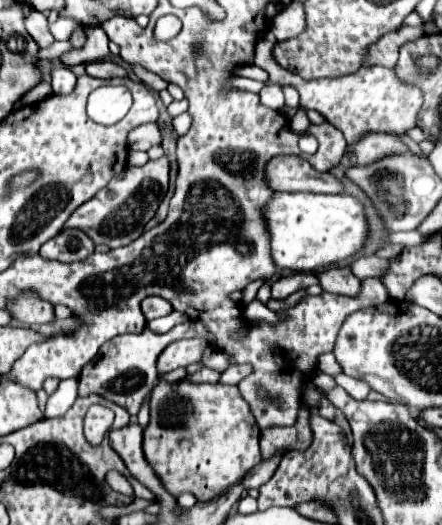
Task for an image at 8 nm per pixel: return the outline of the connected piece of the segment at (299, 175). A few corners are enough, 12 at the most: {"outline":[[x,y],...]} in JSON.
{"outline":[[299,155],[269,159],[273,191],[341,193],[331,173],[315,171]]}

